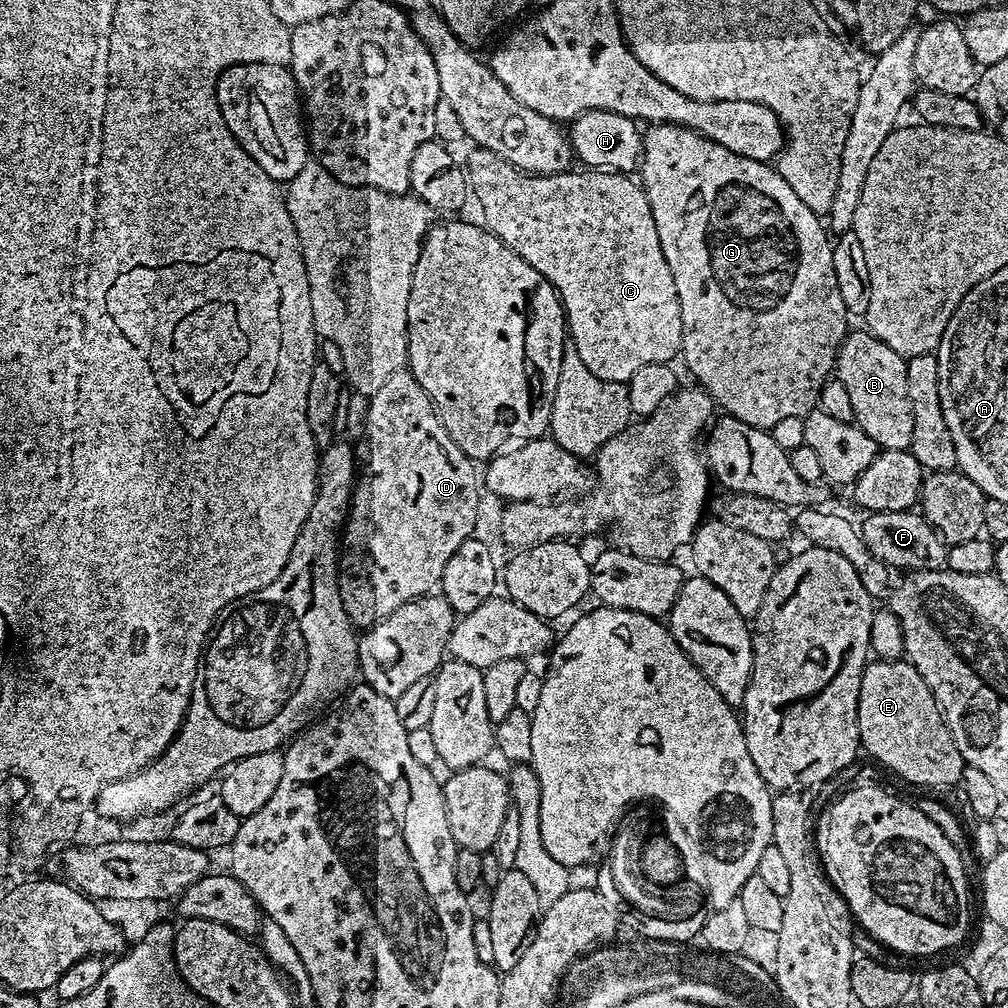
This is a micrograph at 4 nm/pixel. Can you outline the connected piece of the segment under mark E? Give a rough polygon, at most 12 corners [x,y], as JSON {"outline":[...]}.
{"outline":[[864,669],[863,751],[912,784],[966,767],[918,670]]}

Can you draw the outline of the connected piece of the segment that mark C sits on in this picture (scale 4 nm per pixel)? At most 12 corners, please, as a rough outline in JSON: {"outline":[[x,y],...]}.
{"outline":[[473,147],[483,223],[544,277],[590,373],[680,352],[643,187]]}

